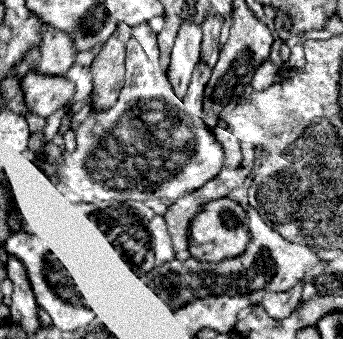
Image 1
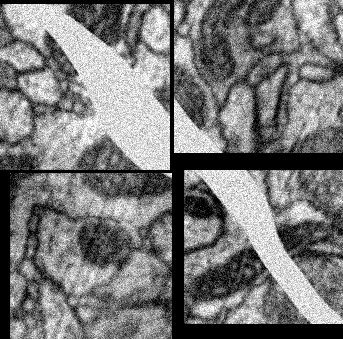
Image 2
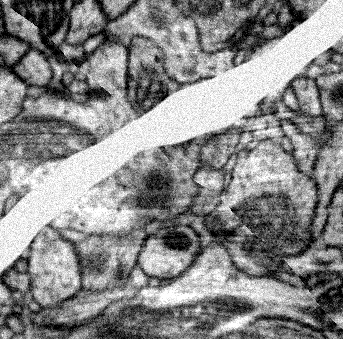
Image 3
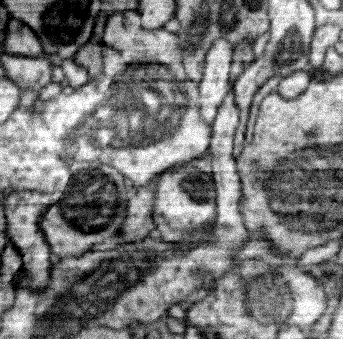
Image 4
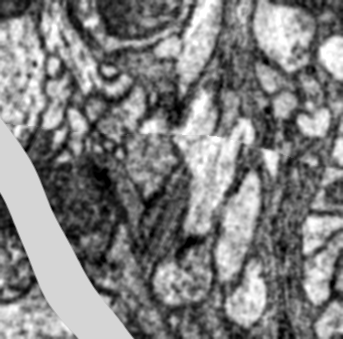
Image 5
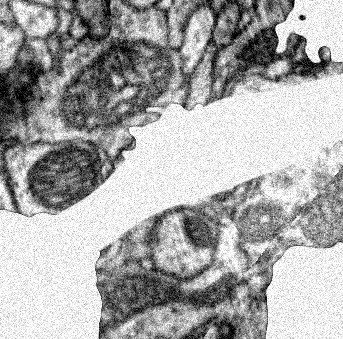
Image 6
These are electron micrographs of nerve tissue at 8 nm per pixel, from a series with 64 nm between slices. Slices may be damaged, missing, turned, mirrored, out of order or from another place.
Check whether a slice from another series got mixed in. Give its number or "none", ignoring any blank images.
5

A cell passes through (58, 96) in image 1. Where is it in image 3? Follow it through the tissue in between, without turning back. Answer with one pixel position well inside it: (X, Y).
(32, 67)

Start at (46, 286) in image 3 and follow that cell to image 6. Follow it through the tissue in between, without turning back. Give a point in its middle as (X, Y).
(58, 184)

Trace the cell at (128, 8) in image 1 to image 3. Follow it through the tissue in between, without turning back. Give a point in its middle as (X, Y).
(86, 18)

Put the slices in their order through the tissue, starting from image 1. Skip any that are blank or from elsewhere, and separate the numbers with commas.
1, 6, 4, 2, 3

